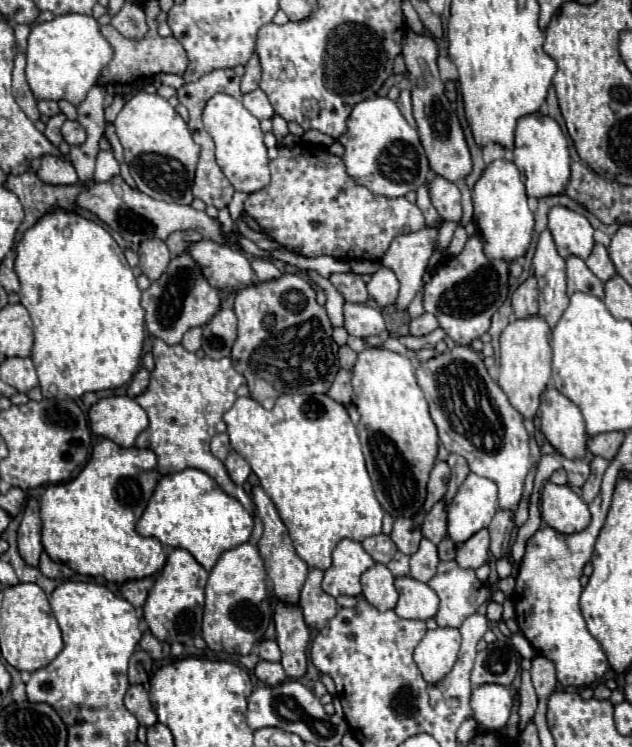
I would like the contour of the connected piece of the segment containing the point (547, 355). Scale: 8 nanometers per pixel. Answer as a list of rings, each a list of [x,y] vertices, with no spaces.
[[[541,315],[515,319],[503,329],[499,341],[499,387],[523,417],[533,419],[539,411],[539,397],[551,379],[551,327]]]

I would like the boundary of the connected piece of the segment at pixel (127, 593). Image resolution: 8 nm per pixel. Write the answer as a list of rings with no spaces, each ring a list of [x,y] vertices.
[[[145,577],[145,579],[135,579],[135,581],[127,581],[121,585],[121,595],[125,599],[129,599],[129,603],[133,603],[133,607],[141,607],[149,595],[149,589],[153,587],[155,579],[153,577]]]

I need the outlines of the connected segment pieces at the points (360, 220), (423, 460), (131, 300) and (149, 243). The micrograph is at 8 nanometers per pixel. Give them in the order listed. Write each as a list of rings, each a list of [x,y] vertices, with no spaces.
[[[299,143],[295,147],[281,147],[279,157],[269,163],[271,171],[271,183],[263,187],[257,193],[251,193],[245,201],[245,213],[257,221],[257,225],[271,235],[275,241],[285,245],[293,253],[303,253],[305,257],[319,257],[319,255],[331,255],[337,259],[367,259],[377,261],[385,255],[389,249],[389,243],[409,231],[419,231],[425,227],[425,217],[421,209],[413,203],[409,203],[405,197],[389,199],[373,195],[367,187],[357,185],[353,179],[349,179],[343,159],[331,155],[325,147],[317,145],[305,145]]]
[[[367,347],[353,367],[355,407],[361,413],[359,439],[375,495],[393,517],[413,517],[427,495],[427,479],[437,457],[437,429],[429,417],[427,401],[417,385],[407,357],[389,349]]]
[[[55,207],[25,231],[15,251],[15,273],[21,281],[19,297],[33,321],[35,345],[31,359],[39,375],[43,397],[77,399],[87,391],[117,389],[129,383],[141,365],[145,309],[141,307],[137,279],[117,241],[99,223],[75,211]]]
[[[145,239],[139,247],[139,257],[141,257],[139,267],[143,275],[147,275],[151,281],[157,281],[171,261],[171,253],[165,241],[161,239]]]

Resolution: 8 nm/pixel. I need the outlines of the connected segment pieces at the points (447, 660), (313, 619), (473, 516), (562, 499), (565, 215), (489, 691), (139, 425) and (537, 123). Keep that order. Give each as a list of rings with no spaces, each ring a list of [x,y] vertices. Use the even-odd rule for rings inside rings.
[[[437,627],[427,631],[415,647],[415,663],[425,675],[425,681],[441,681],[453,667],[459,651],[461,633],[453,627]]]
[[[311,569],[301,589],[301,601],[299,601],[299,607],[305,615],[305,623],[313,629],[325,627],[327,621],[337,613],[337,601],[335,597],[327,595],[321,589],[321,579],[323,579],[323,571]]]
[[[469,473],[447,509],[451,541],[455,545],[461,545],[481,527],[489,527],[495,511],[497,485],[487,477]]]
[[[545,483],[541,491],[541,517],[559,533],[577,533],[589,525],[587,503],[569,485]]]
[[[553,207],[549,211],[549,231],[553,233],[557,251],[561,257],[577,255],[581,259],[589,257],[593,249],[593,227],[585,215],[575,213],[567,207]]]
[[[497,683],[479,685],[471,693],[473,717],[485,729],[493,729],[493,731],[503,729],[509,719],[511,705],[513,705],[513,697],[509,687]]]
[[[127,395],[103,397],[89,409],[91,431],[113,439],[121,447],[133,447],[137,435],[149,425],[147,413]]]
[[[531,113],[525,115],[517,121],[517,131],[515,131],[515,149],[513,149],[513,163],[523,175],[527,195],[529,197],[543,197],[543,195],[559,195],[565,189],[565,183],[569,181],[569,149],[567,149],[567,139],[559,127],[559,123],[549,117]]]

